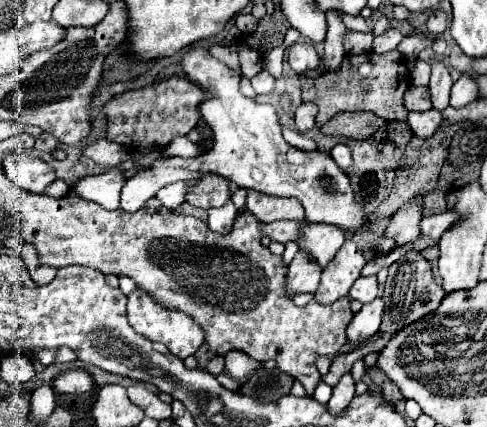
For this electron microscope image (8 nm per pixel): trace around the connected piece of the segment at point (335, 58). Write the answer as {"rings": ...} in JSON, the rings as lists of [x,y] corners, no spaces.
{"rings":[[[335,10],[327,12],[327,40],[325,40],[325,52],[323,52],[323,64],[329,72],[337,72],[341,68],[341,62],[345,58],[343,50],[343,34],[345,34],[345,24],[341,22],[339,14]]]}

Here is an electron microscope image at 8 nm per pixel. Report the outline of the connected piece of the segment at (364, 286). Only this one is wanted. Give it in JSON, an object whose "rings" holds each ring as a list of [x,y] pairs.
{"rings":[[[369,276],[369,278],[357,278],[353,288],[349,290],[349,298],[359,300],[361,304],[373,302],[379,296],[379,288],[377,288],[377,276]]]}

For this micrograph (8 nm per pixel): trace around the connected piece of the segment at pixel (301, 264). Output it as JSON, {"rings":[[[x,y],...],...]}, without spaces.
{"rings":[[[297,252],[297,256],[293,258],[293,262],[289,266],[289,272],[287,272],[285,290],[289,296],[295,296],[299,292],[315,294],[319,276],[321,276],[321,268],[317,268],[317,264],[309,264],[309,260],[305,260],[305,256],[301,256],[301,252]]]}

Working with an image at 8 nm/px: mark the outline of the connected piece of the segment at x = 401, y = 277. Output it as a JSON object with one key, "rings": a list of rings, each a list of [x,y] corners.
{"rings":[[[409,252],[405,254],[401,260],[397,260],[391,268],[389,268],[389,276],[387,276],[387,282],[385,282],[385,288],[383,288],[383,294],[381,298],[385,300],[385,312],[383,312],[383,322],[381,322],[381,328],[379,328],[379,334],[381,338],[371,342],[371,344],[363,344],[359,346],[357,350],[349,352],[349,354],[341,354],[335,358],[331,370],[327,376],[323,376],[323,382],[327,382],[329,386],[335,386],[341,376],[351,370],[353,362],[371,354],[371,352],[381,352],[381,348],[385,348],[385,344],[397,334],[401,332],[405,326],[417,322],[419,318],[423,318],[425,314],[433,312],[439,308],[441,300],[445,298],[445,292],[443,288],[433,280],[431,276],[431,264],[421,256],[421,252]]]}

